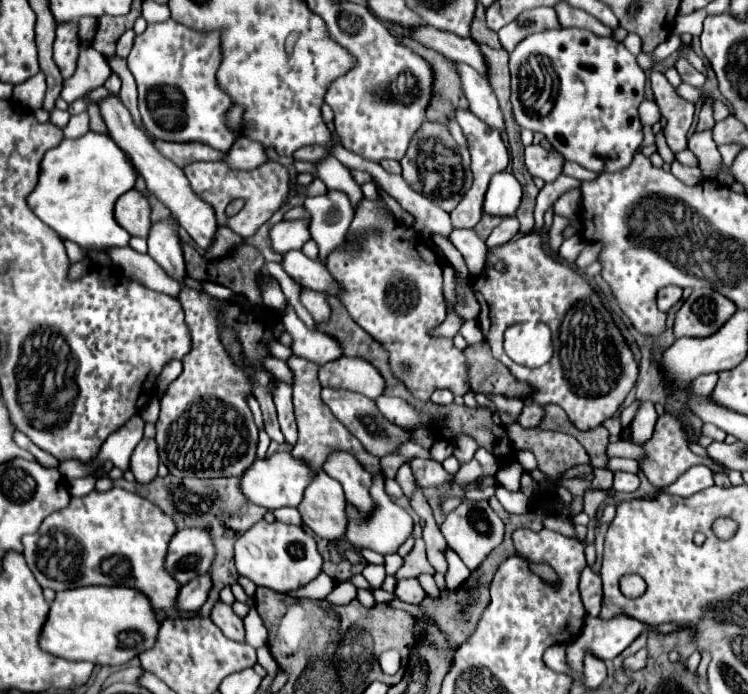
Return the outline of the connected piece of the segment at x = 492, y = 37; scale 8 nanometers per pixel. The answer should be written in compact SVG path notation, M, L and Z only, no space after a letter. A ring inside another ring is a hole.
M477 4L477 12L475 12L475 20L471 24L471 38L479 44L487 44L491 48L501 48L499 38L495 32L491 32L485 24L485 8L481 4Z

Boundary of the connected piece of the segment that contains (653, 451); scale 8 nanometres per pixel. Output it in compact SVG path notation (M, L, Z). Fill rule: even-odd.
M663 414L659 416L657 420L657 426L655 426L655 434L653 438L643 446L647 450L647 458L641 460L641 470L645 472L645 476L649 478L649 482L655 486L655 488L665 488L669 484L673 484L683 472L687 472L691 466L697 466L697 464L706 464L712 471L726 473L727 469L718 466L714 461L709 458L704 458L693 454L689 448L687 448L687 436L683 432L683 426L681 426L681 420L671 416L671 414Z

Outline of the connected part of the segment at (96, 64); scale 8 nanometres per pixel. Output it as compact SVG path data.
M83 48L77 62L77 72L63 82L63 100L71 104L73 100L89 94L91 90L103 86L109 78L111 68L105 62L105 56L93 48Z

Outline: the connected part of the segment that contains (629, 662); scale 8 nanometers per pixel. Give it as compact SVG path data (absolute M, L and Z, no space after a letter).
M639 650L637 654L633 654L633 656L629 656L627 660L625 660L625 670L631 670L631 672L635 672L635 670L641 670L641 668L645 668L645 664L647 664L647 658L649 658L649 652L647 650Z

